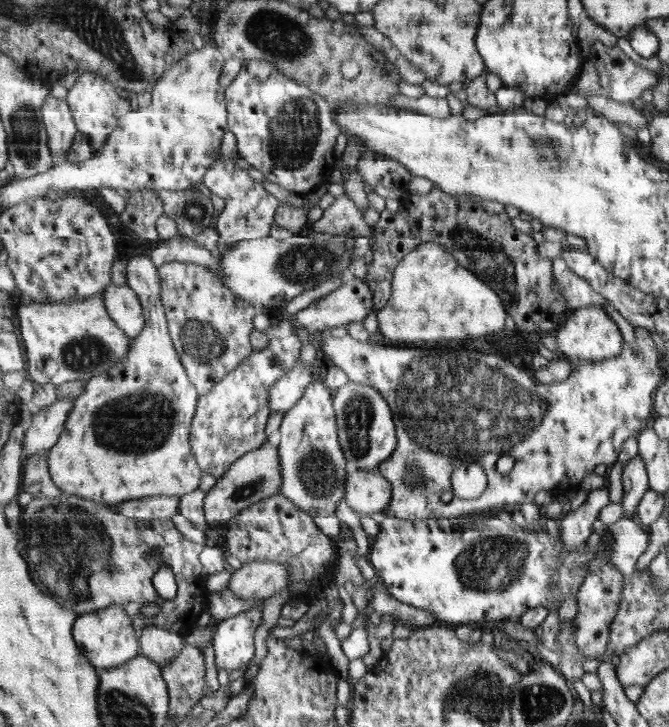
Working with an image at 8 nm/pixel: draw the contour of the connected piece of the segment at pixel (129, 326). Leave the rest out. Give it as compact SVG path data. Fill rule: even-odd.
M110 285L102 297L108 314L117 326L132 340L137 338L146 326L146 317L143 315L144 309L139 296L129 285Z

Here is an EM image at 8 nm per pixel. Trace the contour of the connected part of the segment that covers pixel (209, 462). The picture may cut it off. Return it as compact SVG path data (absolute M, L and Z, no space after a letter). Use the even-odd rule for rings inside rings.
M286 328L273 331L269 344L254 352L225 376L211 392L201 397L191 428L193 454L204 473L219 479L241 456L261 448L267 440L270 389L301 359L303 342Z

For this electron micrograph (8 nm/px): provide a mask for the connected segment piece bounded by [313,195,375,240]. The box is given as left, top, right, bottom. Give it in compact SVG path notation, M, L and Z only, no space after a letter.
M343 195L334 200L324 211L320 219L313 223L313 230L323 234L335 234L345 238L367 237L372 239L375 234L363 220L357 203L351 197Z

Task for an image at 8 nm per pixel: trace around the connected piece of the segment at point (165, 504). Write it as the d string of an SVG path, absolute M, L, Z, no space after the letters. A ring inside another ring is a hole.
M151 496L116 505L116 512L139 520L172 519L180 512L181 496Z

